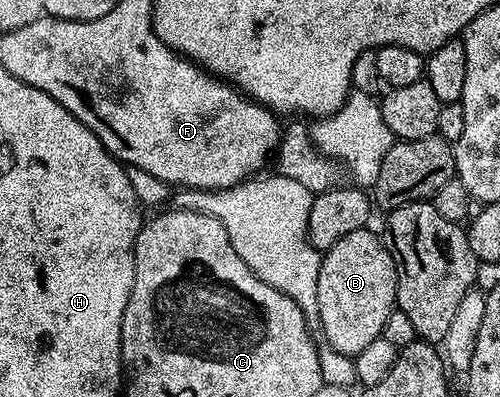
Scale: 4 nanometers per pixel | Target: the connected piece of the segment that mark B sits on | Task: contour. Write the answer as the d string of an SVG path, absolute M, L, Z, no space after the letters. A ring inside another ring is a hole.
M368 227L339 238L335 246L327 249L321 257L319 270L319 302L317 303L317 320L321 332L325 335L324 343L339 354L356 358L359 350L364 350L370 342L381 339L381 331L387 323L387 314L397 307L397 262L390 245L381 240Z

